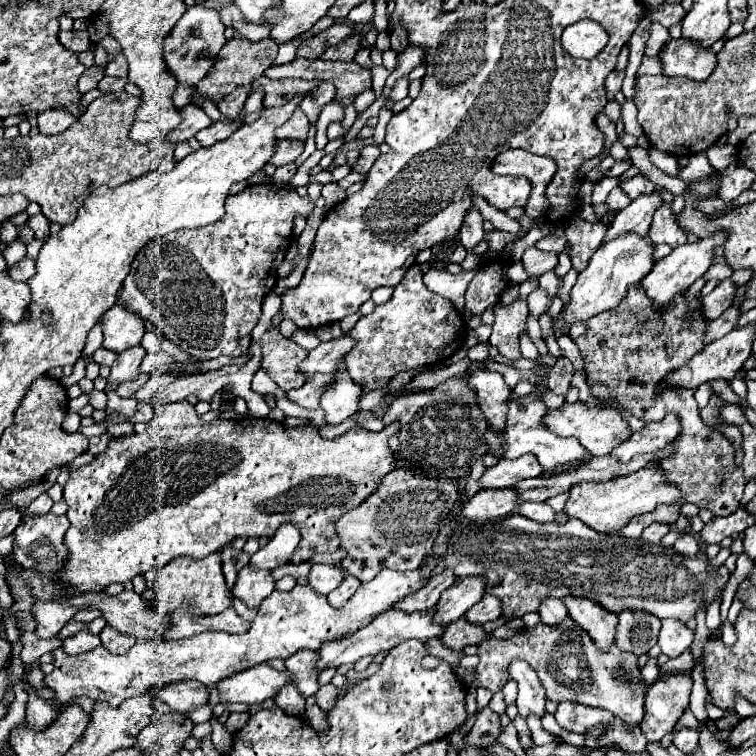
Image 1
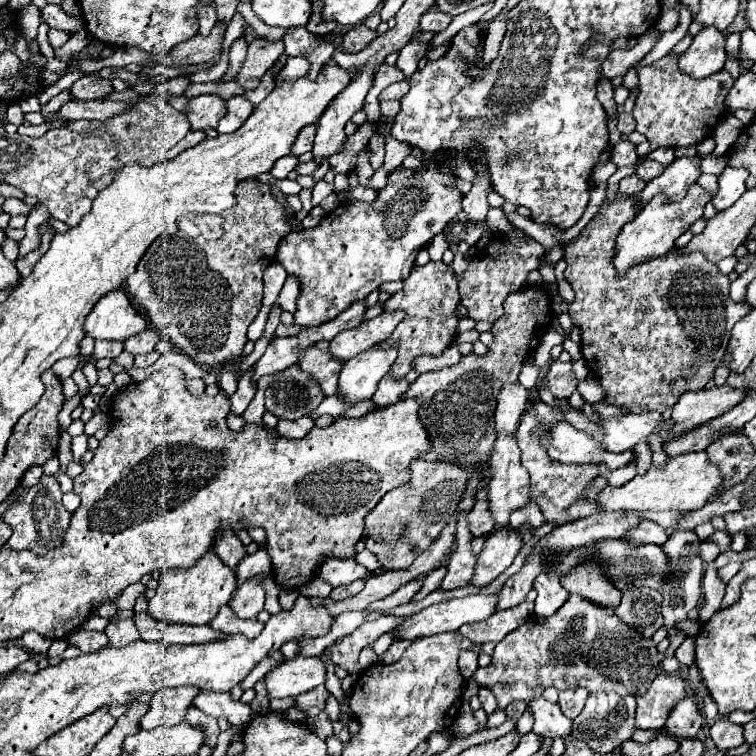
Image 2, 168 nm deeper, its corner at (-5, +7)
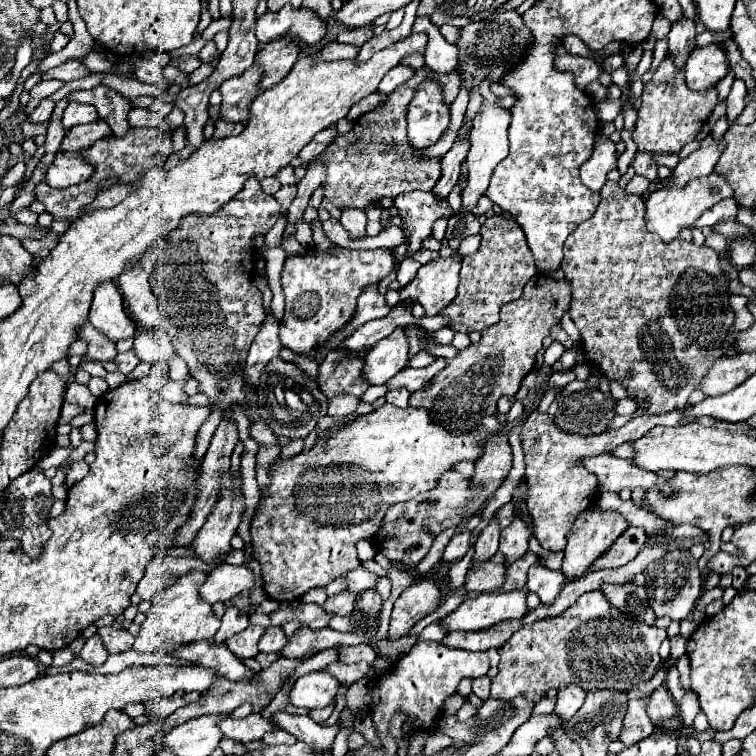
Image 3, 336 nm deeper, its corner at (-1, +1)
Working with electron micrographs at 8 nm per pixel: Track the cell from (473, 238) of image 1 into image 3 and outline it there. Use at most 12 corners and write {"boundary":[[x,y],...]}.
{"boundary":[[490,83],[474,118],[466,156],[462,210],[486,194],[498,162],[508,156],[508,110],[496,106]]}

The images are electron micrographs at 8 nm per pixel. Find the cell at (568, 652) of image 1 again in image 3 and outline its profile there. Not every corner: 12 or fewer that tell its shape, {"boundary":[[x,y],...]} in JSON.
{"boundary":[[582,594],[498,652],[492,698],[630,690],[666,630]]}

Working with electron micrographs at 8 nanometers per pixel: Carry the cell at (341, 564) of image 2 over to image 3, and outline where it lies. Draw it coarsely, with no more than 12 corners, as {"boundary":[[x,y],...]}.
{"boundary":[[362,568],[346,572],[348,588],[356,594],[374,588],[376,574]]}

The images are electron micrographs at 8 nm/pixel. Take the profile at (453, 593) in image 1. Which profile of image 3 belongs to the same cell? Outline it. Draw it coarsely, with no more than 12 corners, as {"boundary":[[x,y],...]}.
{"boundary":[[516,518],[502,530],[498,550],[510,566],[528,550],[528,524]]}

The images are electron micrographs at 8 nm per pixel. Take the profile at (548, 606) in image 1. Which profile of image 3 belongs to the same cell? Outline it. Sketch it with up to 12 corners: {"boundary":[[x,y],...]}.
{"boundary":[[530,566],[526,588],[546,606],[558,598],[562,572]]}

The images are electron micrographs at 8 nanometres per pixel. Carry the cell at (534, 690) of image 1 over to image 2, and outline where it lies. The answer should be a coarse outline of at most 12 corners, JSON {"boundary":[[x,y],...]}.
{"boundary":[[534,698],[534,732],[548,738],[572,734],[558,704]]}

